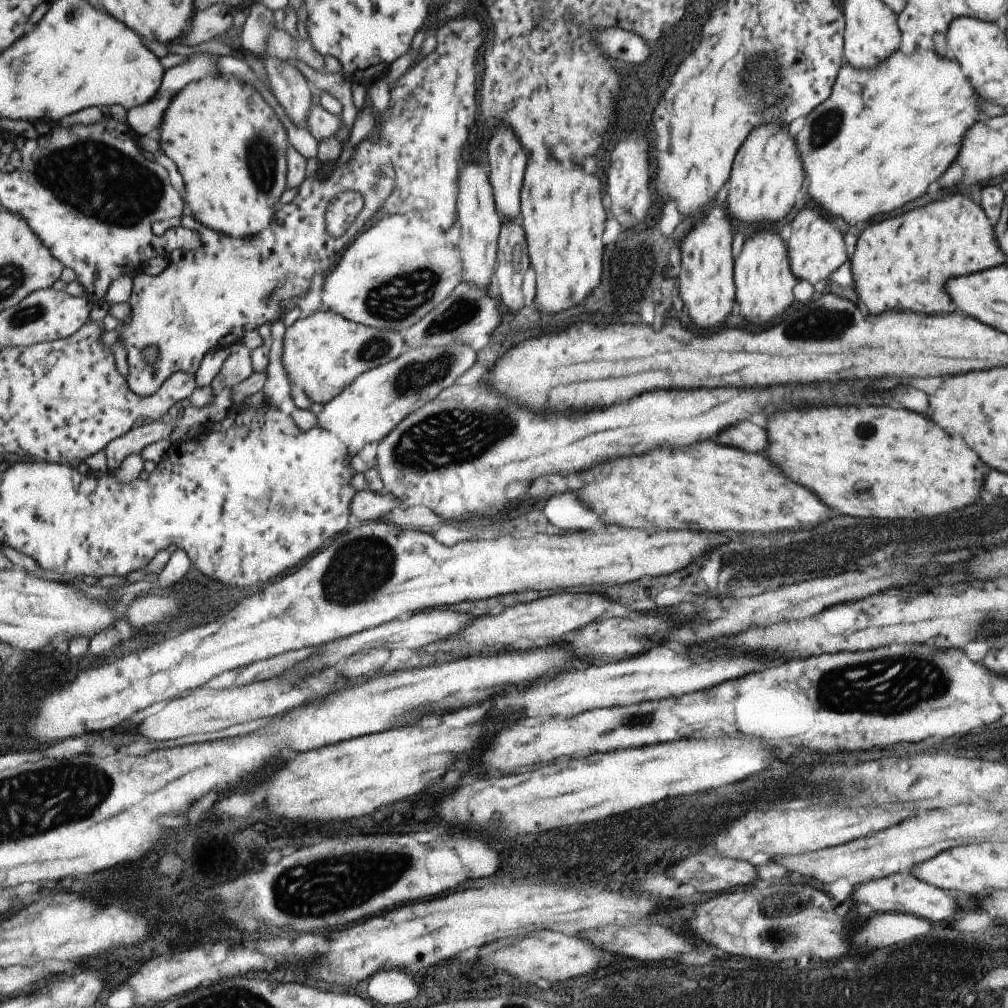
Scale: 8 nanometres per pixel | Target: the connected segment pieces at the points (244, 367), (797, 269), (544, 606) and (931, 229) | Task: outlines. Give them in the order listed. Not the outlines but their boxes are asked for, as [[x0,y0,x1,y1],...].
[[211,341,253,393],[784,204,845,288],[435,593,623,656],[849,191,1007,315]]

